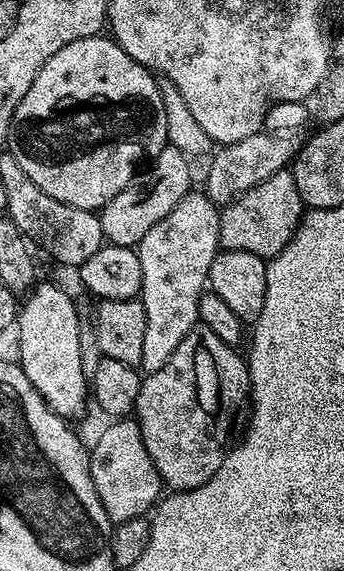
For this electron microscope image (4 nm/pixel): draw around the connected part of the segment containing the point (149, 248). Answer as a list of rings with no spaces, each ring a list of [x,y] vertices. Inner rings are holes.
[[[190,189],[183,201],[179,201],[179,205],[175,205],[175,209],[171,209],[171,213],[167,213],[167,217],[163,217],[163,221],[159,221],[159,225],[152,227],[147,232],[147,237],[137,243],[135,250],[139,265],[143,265],[143,285],[139,298],[143,313],[147,313],[147,329],[143,333],[143,357],[140,366],[142,372],[163,369],[171,353],[179,349],[179,341],[183,341],[183,337],[187,337],[187,333],[191,333],[191,329],[198,326],[199,301],[207,290],[211,261],[219,250],[220,220],[221,211],[218,204],[209,200],[204,190]]]

